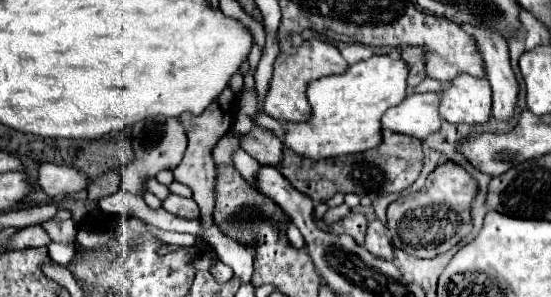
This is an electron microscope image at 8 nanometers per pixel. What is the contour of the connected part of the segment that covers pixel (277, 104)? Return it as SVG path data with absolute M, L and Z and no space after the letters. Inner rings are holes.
M312 39L312 42L304 43L304 47L300 46L300 49L280 53L276 63L274 63L274 75L272 75L272 81L270 81L268 95L266 95L264 113L268 113L270 117L274 117L282 123L308 121L310 115L312 115L312 109L310 109L308 99L306 99L308 83L316 81L320 77L326 77L326 75L340 75L346 69L348 69L348 63L340 55L340 51L332 43L320 41L320 39Z

